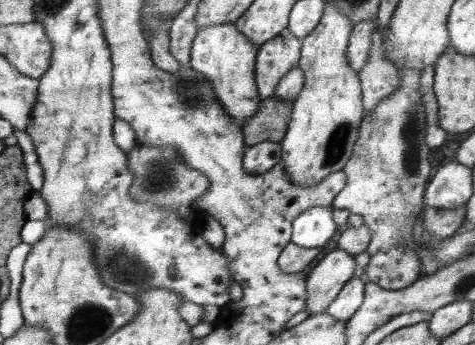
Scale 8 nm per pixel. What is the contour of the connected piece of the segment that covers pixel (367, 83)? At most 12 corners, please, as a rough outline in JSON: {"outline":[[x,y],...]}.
{"outline":[[380,31],[359,70],[365,114],[400,87]]}

